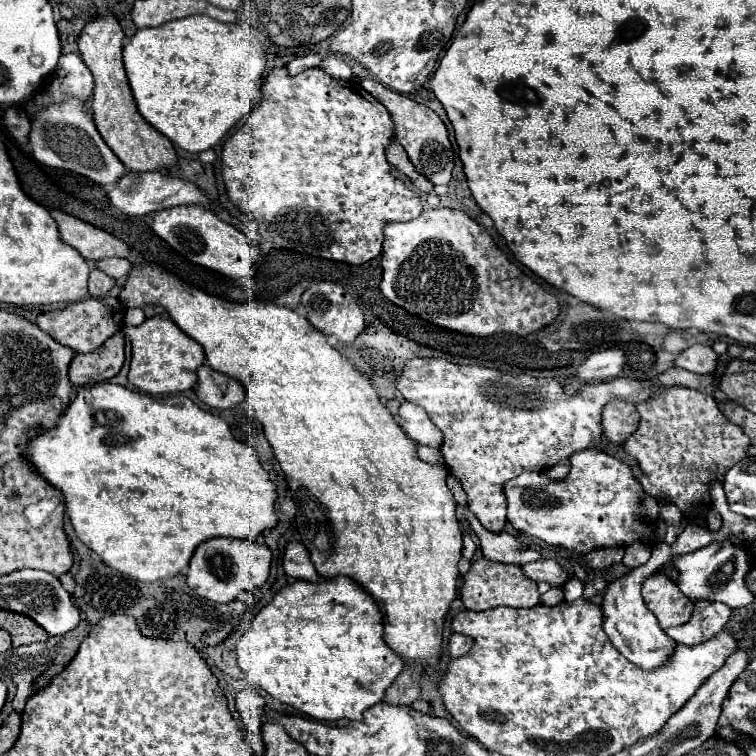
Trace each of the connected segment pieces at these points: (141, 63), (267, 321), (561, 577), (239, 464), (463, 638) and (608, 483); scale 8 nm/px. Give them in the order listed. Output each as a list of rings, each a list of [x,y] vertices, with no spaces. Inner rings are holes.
[[[190,15],[160,27],[138,29],[124,47],[124,67],[140,115],[174,145],[200,153],[212,149],[240,117],[258,105],[266,51],[250,29],[240,23],[220,23],[208,15]]]
[[[136,265],[130,275],[128,281],[120,293],[120,301],[126,307],[144,307],[148,303],[152,305],[162,305],[168,315],[172,317],[172,321],[194,341],[198,341],[204,347],[206,353],[206,361],[212,369],[226,373],[230,377],[236,377],[244,383],[244,388],[248,391],[247,401],[254,407],[258,421],[264,425],[264,433],[266,439],[270,441],[270,447],[280,463],[280,469],[286,477],[288,489],[292,493],[292,497],[296,497],[296,525],[298,525],[298,533],[302,543],[306,545],[306,549],[310,551],[312,563],[316,567],[316,571],[320,573],[320,577],[324,579],[334,579],[338,575],[350,577],[352,581],[356,581],[358,585],[362,585],[372,599],[378,603],[378,607],[382,609],[382,621],[384,621],[384,641],[390,645],[390,649],[406,663],[406,665],[420,665],[424,673],[434,673],[436,665],[440,661],[442,655],[442,629],[444,629],[444,619],[450,611],[450,603],[458,597],[458,579],[460,579],[460,571],[458,571],[458,561],[462,557],[462,529],[460,523],[456,519],[456,501],[450,493],[450,489],[446,487],[446,477],[448,471],[446,467],[440,465],[430,465],[418,459],[416,455],[416,443],[412,439],[408,439],[408,435],[404,435],[404,431],[398,427],[398,423],[394,421],[394,417],[390,415],[390,411],[378,401],[378,393],[376,389],[370,385],[370,381],[366,377],[362,377],[356,367],[352,363],[348,363],[328,341],[326,335],[322,331],[318,331],[306,317],[298,315],[292,309],[286,307],[278,307],[274,303],[258,303],[258,301],[249,301],[245,303],[224,301],[220,297],[208,295],[200,289],[190,287],[188,283],[180,281],[178,277],[166,273],[164,269],[156,267],[156,265]]]
[[[550,559],[526,563],[526,565],[522,565],[522,571],[528,579],[532,579],[536,583],[546,581],[552,587],[562,587],[568,581],[568,573],[556,561],[550,561]]]
[[[98,383],[92,385],[90,389],[84,389],[76,395],[76,399],[70,403],[70,407],[66,409],[66,413],[60,417],[60,425],[52,431],[42,431],[38,437],[34,437],[24,451],[24,457],[36,467],[36,471],[48,481],[52,483],[56,489],[60,489],[64,493],[66,499],[66,511],[70,515],[70,521],[74,525],[74,531],[78,535],[78,539],[90,547],[96,555],[102,557],[102,561],[112,567],[118,569],[120,573],[128,575],[128,577],[136,577],[138,581],[158,581],[158,579],[166,579],[166,577],[174,577],[178,575],[190,561],[190,569],[188,569],[188,585],[192,591],[196,591],[200,597],[210,599],[214,603],[230,603],[236,599],[238,593],[248,591],[248,589],[256,589],[262,587],[270,575],[270,563],[272,563],[272,553],[266,545],[260,543],[252,543],[256,541],[264,531],[270,531],[278,525],[278,515],[274,511],[274,503],[278,499],[276,493],[276,485],[270,481],[268,473],[262,469],[256,451],[234,439],[228,423],[218,417],[212,415],[204,409],[200,409],[196,403],[192,403],[188,397],[184,395],[170,395],[170,397],[152,397],[146,393],[138,393],[132,389],[126,389],[122,385],[116,383]],[[106,413],[114,413],[116,419],[112,423],[108,423]]]
[[[454,633],[450,637],[450,653],[452,657],[460,657],[460,655],[466,655],[472,647],[472,639],[468,635],[460,635],[460,633]]]
[[[584,449],[576,455],[572,455],[570,473],[560,483],[548,479],[546,473],[530,471],[530,473],[522,473],[516,479],[510,479],[504,485],[504,491],[506,491],[506,499],[508,499],[508,521],[512,523],[512,527],[526,535],[538,537],[538,539],[546,541],[548,545],[564,547],[572,553],[588,553],[588,551],[594,551],[600,547],[628,547],[636,541],[640,541],[648,547],[656,545],[652,521],[646,521],[644,517],[638,515],[642,509],[640,497],[646,495],[644,489],[634,479],[632,469],[626,463],[622,463],[616,457],[606,455],[600,449]]]

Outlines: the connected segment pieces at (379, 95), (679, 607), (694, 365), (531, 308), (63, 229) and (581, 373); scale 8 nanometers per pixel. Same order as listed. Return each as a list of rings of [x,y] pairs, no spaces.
[[[362,77],[360,85],[374,99],[378,99],[394,117],[396,139],[406,149],[416,171],[422,173],[424,177],[428,177],[432,181],[432,185],[446,185],[450,181],[450,171],[454,167],[454,149],[452,149],[452,143],[448,139],[448,131],[446,131],[446,125],[442,123],[442,119],[432,109],[428,109],[426,105],[420,105],[420,103],[416,103],[416,101],[412,101],[400,93],[390,91],[388,87],[384,87],[382,83],[378,83],[372,77]]]
[[[666,567],[644,579],[642,597],[648,609],[658,617],[660,627],[676,627],[688,623],[694,603],[682,595],[678,585],[666,575]]]
[[[690,345],[680,353],[676,365],[694,373],[714,373],[718,355],[712,351],[710,345]]]
[[[426,209],[422,211],[420,217],[412,219],[412,221],[406,221],[406,223],[388,223],[388,227],[384,229],[384,249],[382,249],[382,267],[384,267],[384,275],[382,275],[382,283],[380,283],[380,289],[384,293],[384,297],[392,303],[396,303],[398,307],[406,309],[408,313],[428,321],[428,323],[434,323],[434,325],[440,325],[440,327],[446,327],[446,329],[452,329],[452,331],[460,331],[460,333],[468,333],[468,335],[478,335],[478,337],[488,337],[488,335],[494,335],[494,333],[516,333],[516,335],[528,335],[532,331],[538,331],[542,329],[544,325],[548,325],[550,321],[556,319],[558,315],[558,299],[544,291],[538,283],[534,283],[524,271],[520,271],[500,249],[498,245],[492,241],[492,237],[488,235],[488,231],[478,225],[476,221],[472,221],[466,213],[458,211],[458,209]]]
[[[52,211],[52,217],[58,223],[62,241],[76,247],[86,261],[94,263],[94,261],[100,261],[106,257],[124,257],[126,259],[130,255],[130,247],[124,241],[116,239],[114,235],[106,233],[104,229],[84,223],[64,211]]]
[[[620,347],[596,351],[586,359],[586,363],[582,363],[578,367],[576,377],[578,379],[598,379],[598,381],[614,379],[620,375],[626,361],[628,361],[628,357]]]

